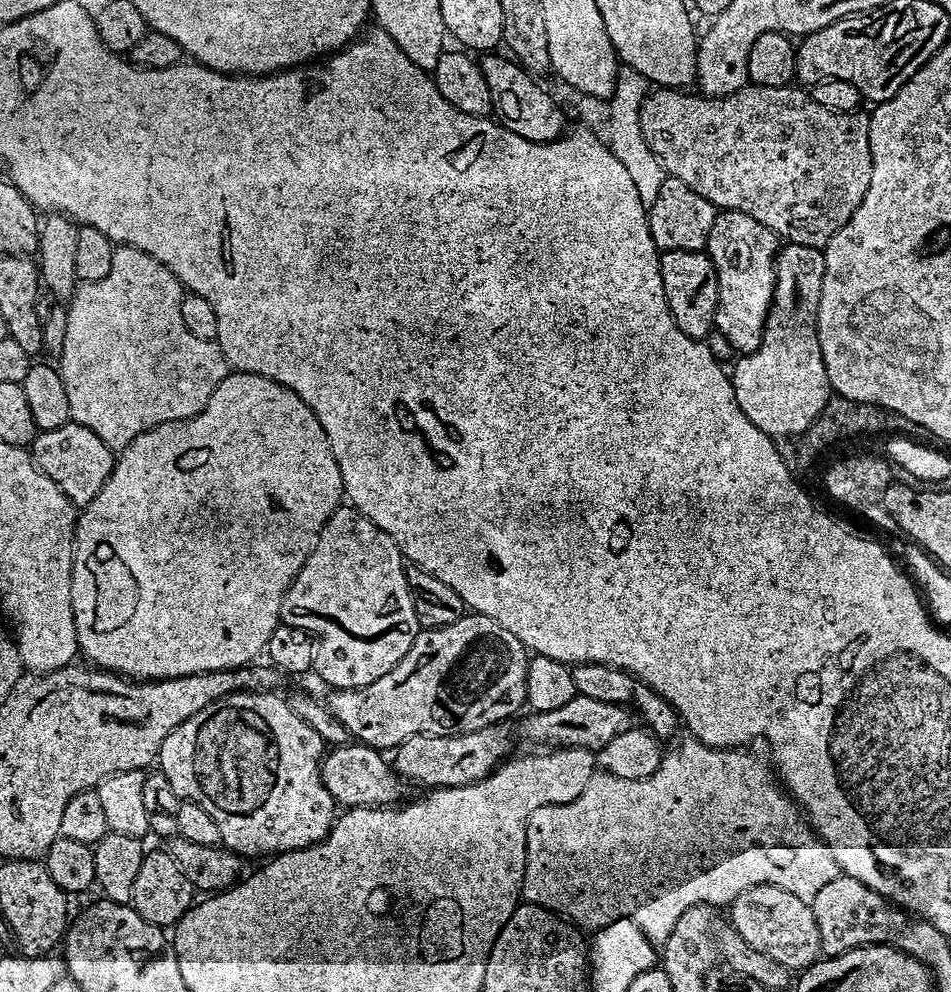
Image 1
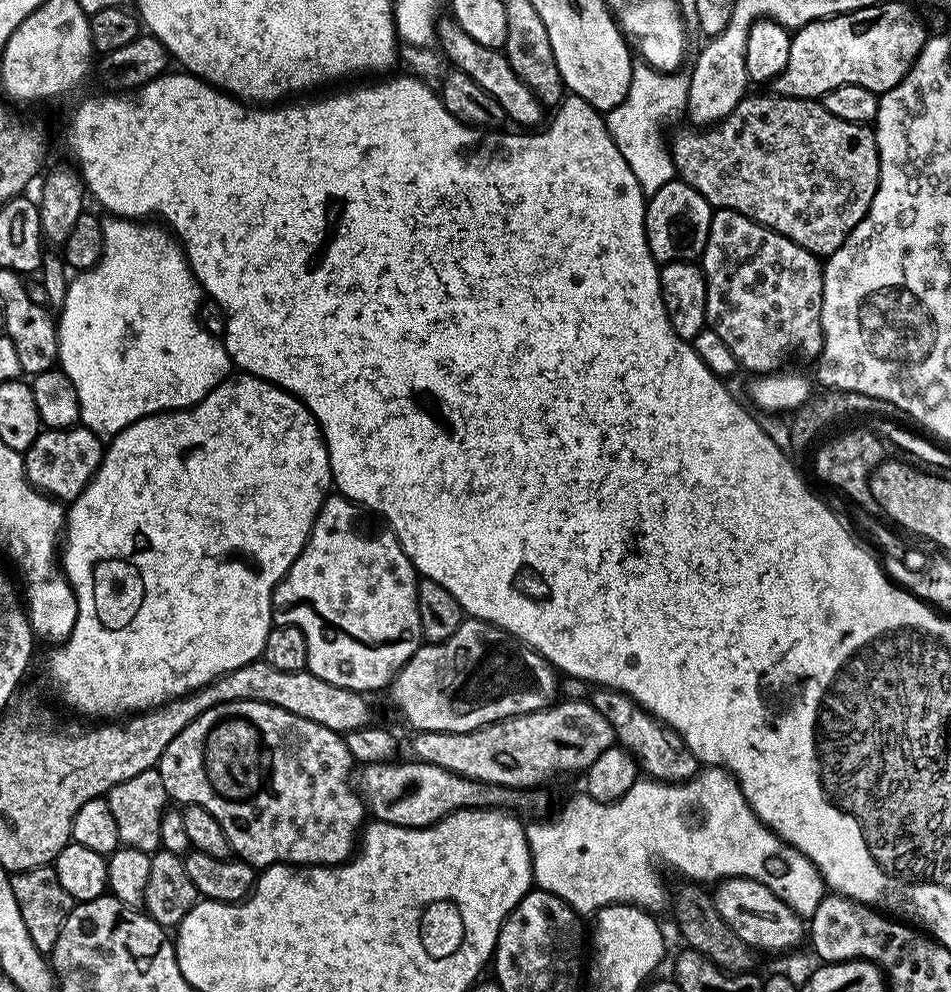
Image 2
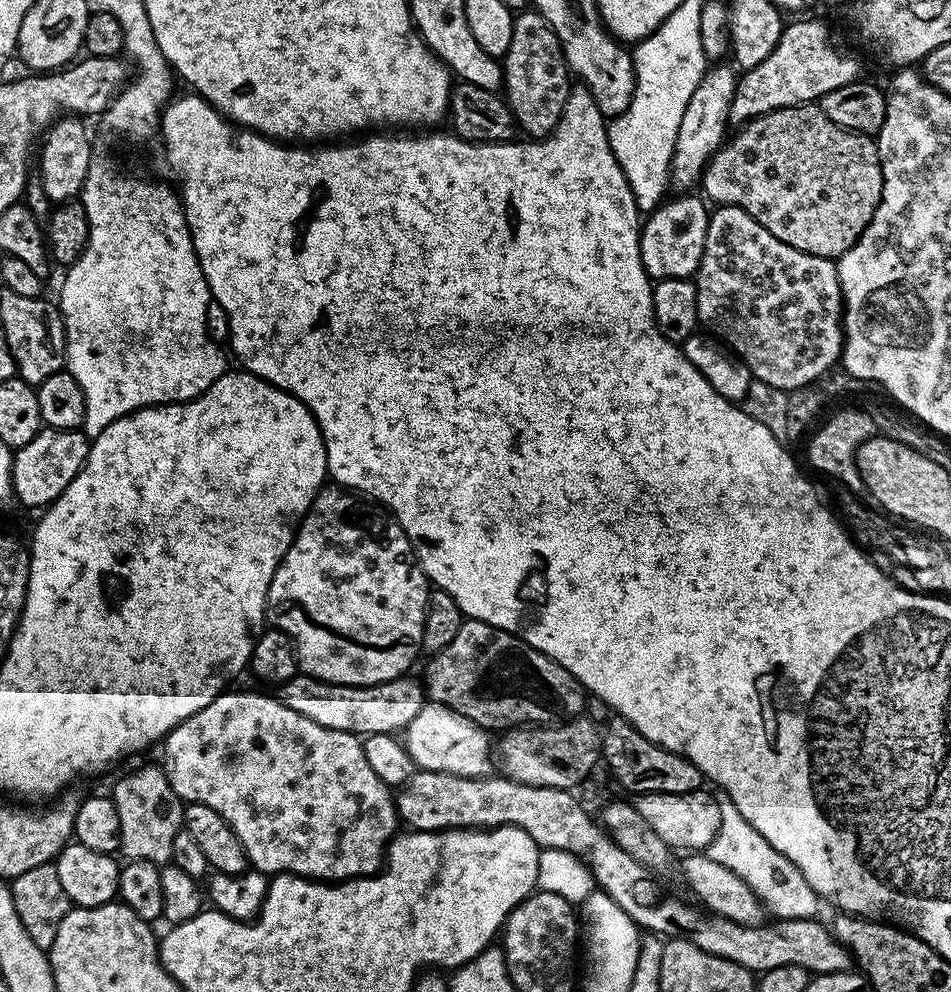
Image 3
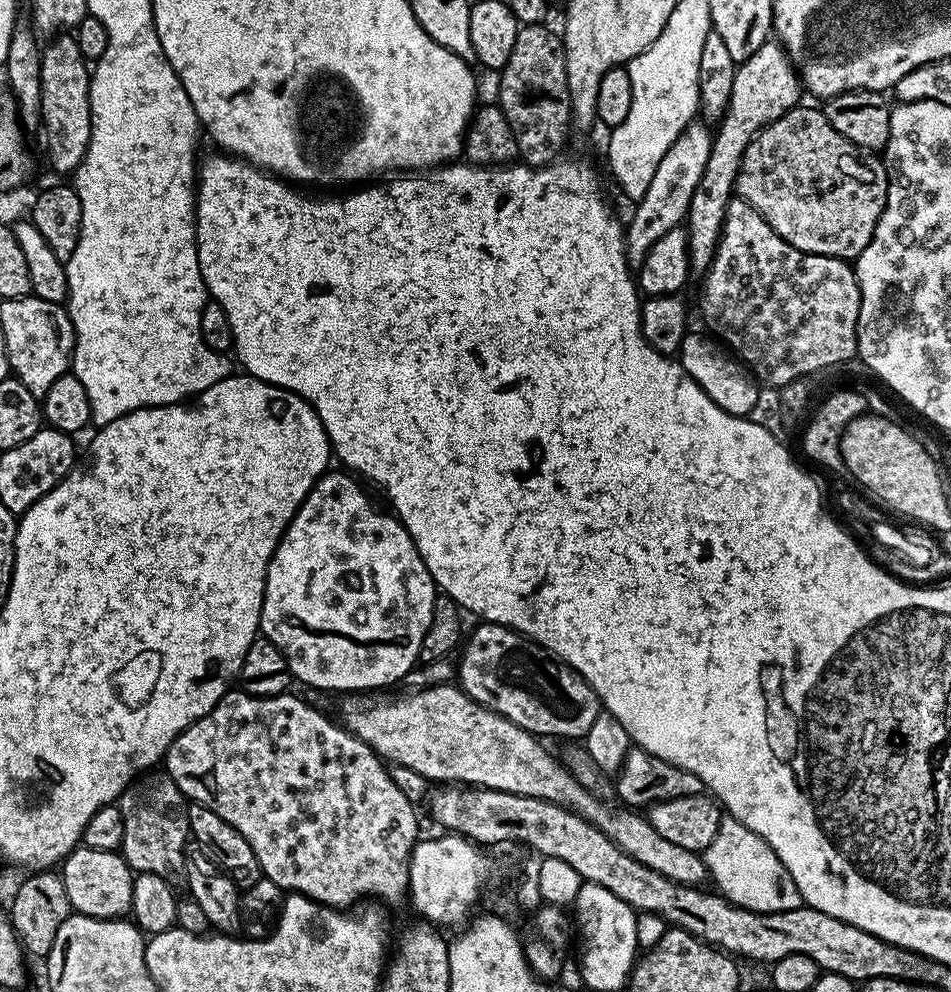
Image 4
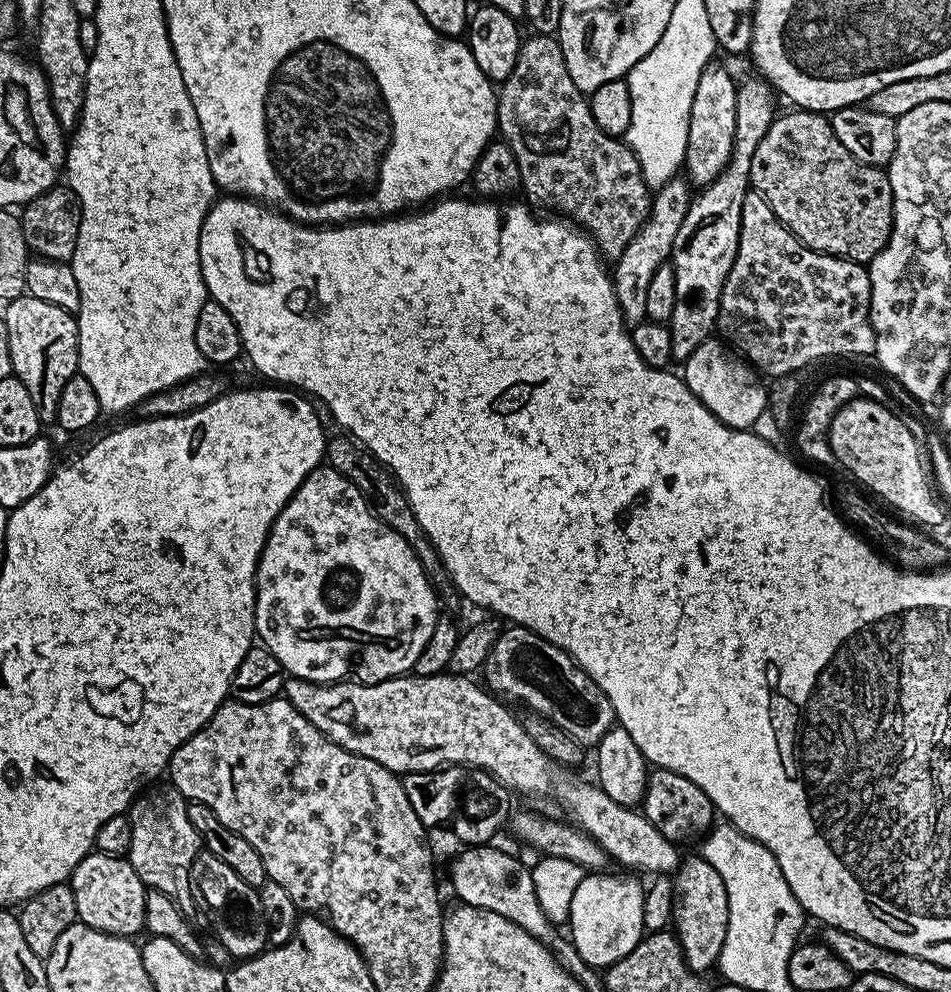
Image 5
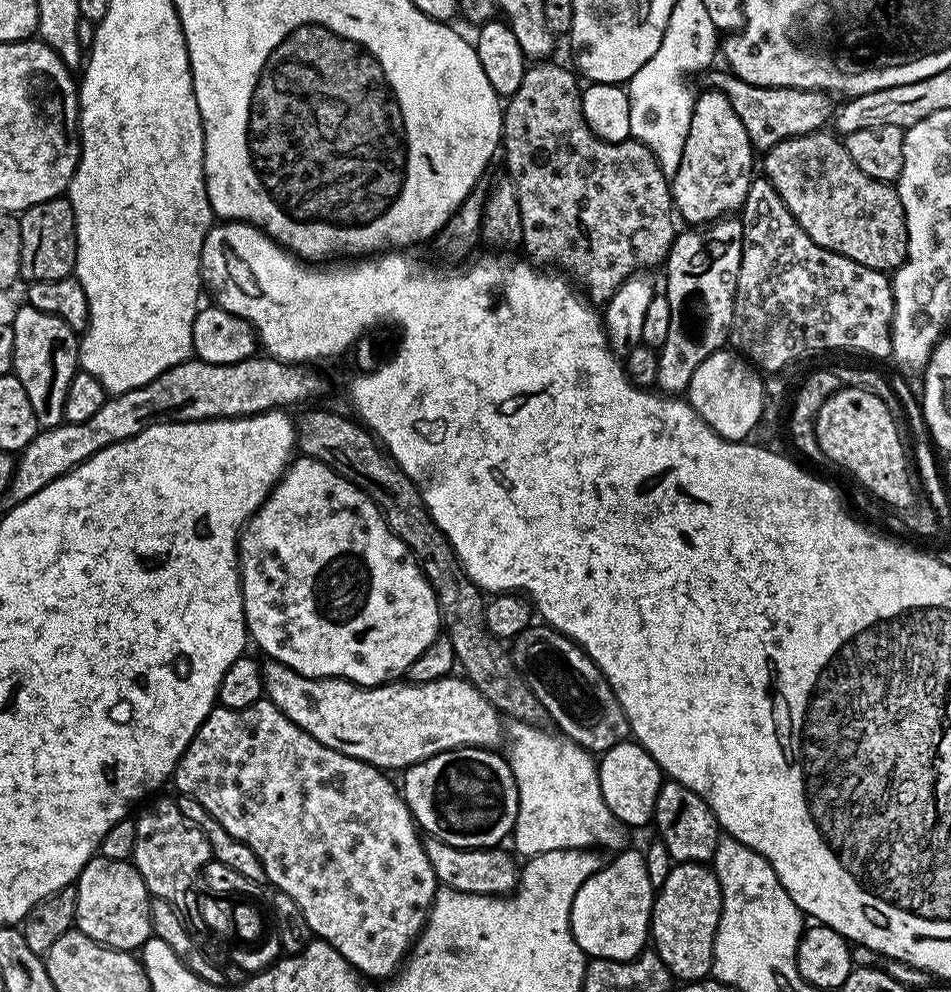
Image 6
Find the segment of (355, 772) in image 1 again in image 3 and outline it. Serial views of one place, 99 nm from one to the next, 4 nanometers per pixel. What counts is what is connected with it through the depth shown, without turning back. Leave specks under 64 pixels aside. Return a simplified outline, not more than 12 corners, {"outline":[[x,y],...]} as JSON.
{"outline":[[417,770],[417,832],[526,830],[583,860],[641,929],[753,974],[846,972],[819,919],[746,926],[668,896],[566,788]]}

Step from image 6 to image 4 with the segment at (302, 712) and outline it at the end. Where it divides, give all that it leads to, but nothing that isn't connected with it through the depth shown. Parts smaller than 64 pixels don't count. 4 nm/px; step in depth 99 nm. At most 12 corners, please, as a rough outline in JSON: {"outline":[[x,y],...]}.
{"outline":[[439,684],[338,720],[429,782],[554,802],[693,886],[701,853],[578,786],[537,737]]}

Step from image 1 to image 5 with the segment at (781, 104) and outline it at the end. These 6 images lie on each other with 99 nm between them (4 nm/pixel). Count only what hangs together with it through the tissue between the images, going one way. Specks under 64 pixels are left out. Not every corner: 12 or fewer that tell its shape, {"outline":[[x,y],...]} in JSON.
{"outline":[[832,121],[766,130],[751,191],[806,247],[869,265],[892,239],[884,168]]}

